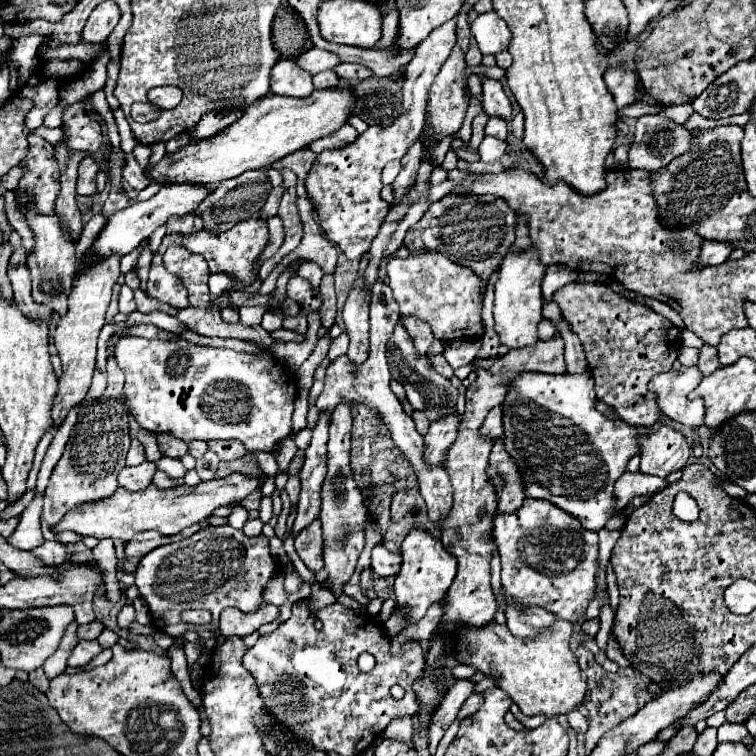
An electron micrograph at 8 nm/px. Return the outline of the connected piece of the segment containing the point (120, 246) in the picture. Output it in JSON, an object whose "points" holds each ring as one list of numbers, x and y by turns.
{"points":[[165,183,161,187,161,191,155,197,151,197,149,201,129,205,127,209,111,215,107,221,107,229,103,229,103,233,99,235,99,241,95,241,95,249,99,249,99,253,103,253,103,257,109,257,111,253,125,255,125,253,133,251,137,247,137,243,141,243,145,237,149,237,157,227,165,225,165,221,169,217,187,215,187,213,195,211,209,193,211,193,211,189,207,185,199,185,199,183,193,183,193,185,191,183]]}

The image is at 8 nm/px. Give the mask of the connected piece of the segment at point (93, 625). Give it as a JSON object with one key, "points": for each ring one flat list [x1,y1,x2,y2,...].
{"points":[[91,621,87,625,79,625,77,627,77,639,97,639,97,635,103,631,103,623,99,621]]}

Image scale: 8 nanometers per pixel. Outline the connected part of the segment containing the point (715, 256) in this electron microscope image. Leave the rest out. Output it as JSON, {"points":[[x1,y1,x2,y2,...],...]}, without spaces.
{"points":[[703,241,701,253,697,257,697,265,699,267,719,265,719,263,723,263,729,257,731,251,733,251,731,245,719,245,719,241]]}

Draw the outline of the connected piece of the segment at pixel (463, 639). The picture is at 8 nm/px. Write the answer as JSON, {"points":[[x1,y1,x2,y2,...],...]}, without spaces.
{"points":[[563,619,555,623,555,629,551,629,551,633,541,633,535,639,517,639,511,635,511,631,505,625,493,623,487,625,487,629,469,629,469,631,463,629,463,633,459,633,459,653,467,657,467,661,463,661,465,665,473,665,487,675,495,675,499,687,511,695,511,699,519,705,523,715,527,717,545,715,547,719,551,719,551,717,567,715,573,709,577,709,587,693,587,681,581,677,581,669,575,661,575,655,569,649,571,635,573,635,573,623]]}

